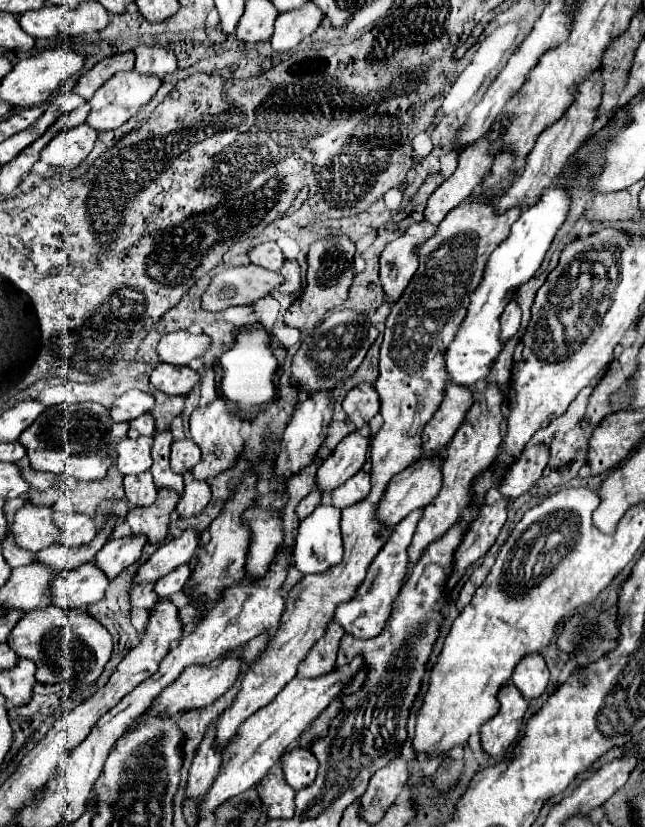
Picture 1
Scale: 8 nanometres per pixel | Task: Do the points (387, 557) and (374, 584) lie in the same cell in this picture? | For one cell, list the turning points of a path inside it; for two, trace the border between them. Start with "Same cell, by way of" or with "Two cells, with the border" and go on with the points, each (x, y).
Same cell, by way of (378, 581)

